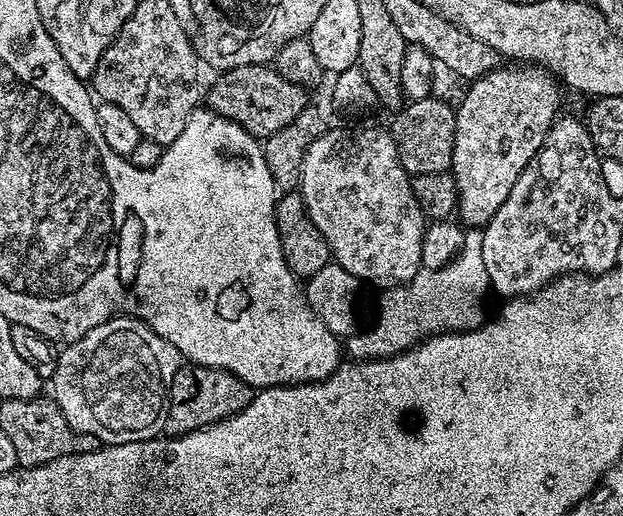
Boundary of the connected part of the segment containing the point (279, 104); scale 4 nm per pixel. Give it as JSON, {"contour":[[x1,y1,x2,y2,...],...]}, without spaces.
{"contour":[[269,64,239,66,220,73,221,76,209,88,207,107,231,122,241,124,252,136,268,138,275,135,283,126,295,122,303,110,310,107,310,93,295,82,287,82,276,67]]}

